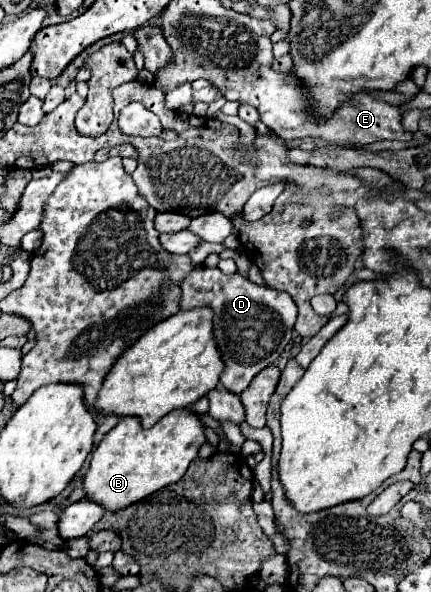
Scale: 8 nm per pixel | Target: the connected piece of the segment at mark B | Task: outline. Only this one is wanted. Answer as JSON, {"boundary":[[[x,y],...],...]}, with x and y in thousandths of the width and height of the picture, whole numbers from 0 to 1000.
{"boundary":[[[436,691],[390,698],[348,725],[325,725],[320,704],[288,704],[241,735],[227,758],[213,765],[209,792],[190,809],[200,843],[232,850],[232,856],[260,867],[311,853],[357,829],[408,816],[432,799],[473,745],[473,718]]]}

